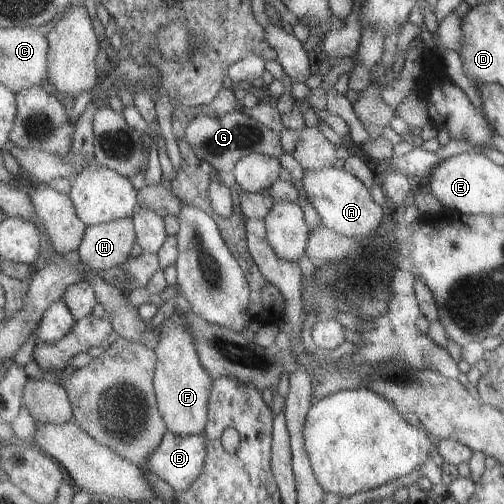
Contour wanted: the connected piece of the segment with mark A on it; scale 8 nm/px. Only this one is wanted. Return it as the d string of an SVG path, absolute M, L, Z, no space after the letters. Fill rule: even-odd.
M330 167L321 171L304 172L301 182L326 228L353 239L373 240L385 214L383 208L373 199L371 188L367 188L359 178L343 169Z

